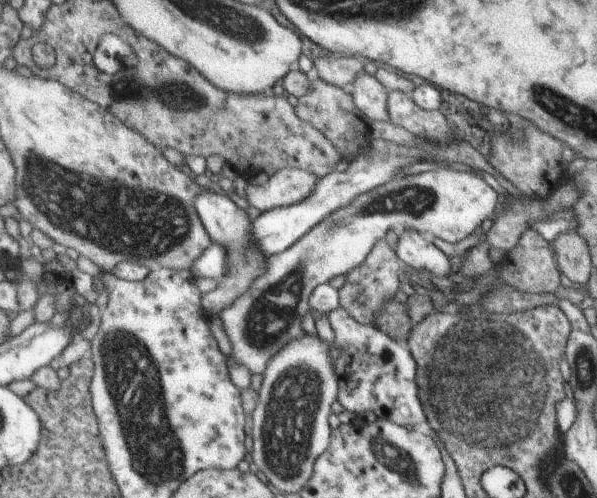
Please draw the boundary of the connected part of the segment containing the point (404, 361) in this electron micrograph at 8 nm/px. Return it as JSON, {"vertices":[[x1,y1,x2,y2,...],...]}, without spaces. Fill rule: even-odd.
{"vertices":[[344,306,328,318,335,334,334,345,346,348,346,354,340,356,336,366,340,380,339,403,343,408,355,414,370,411,376,419,392,421,404,428,426,420,414,382,416,364,404,344,389,339,377,328,356,323]]}

